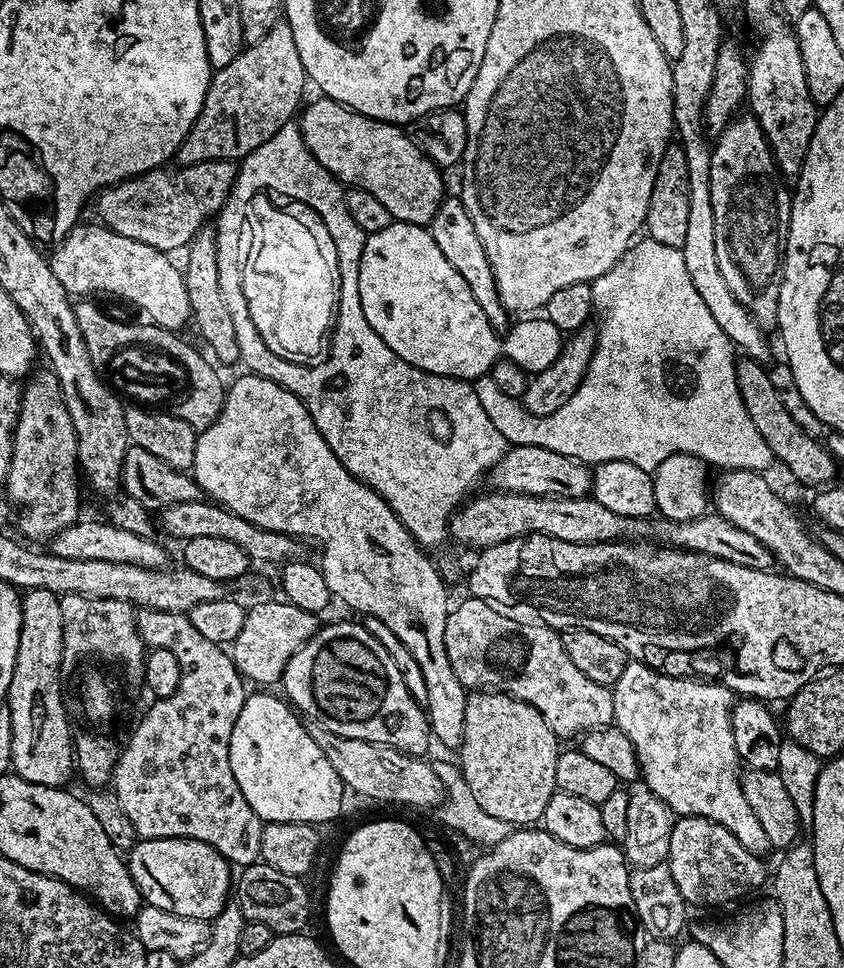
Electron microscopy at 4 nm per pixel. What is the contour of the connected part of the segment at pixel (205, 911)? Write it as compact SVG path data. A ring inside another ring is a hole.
M182 838L141 839L127 853L126 863L144 904L186 918L215 920L234 892L233 865L206 842Z

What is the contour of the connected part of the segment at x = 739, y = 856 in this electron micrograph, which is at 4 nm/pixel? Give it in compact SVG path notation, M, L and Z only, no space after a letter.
M682 816L672 827L666 863L670 874L674 874L674 886L678 886L685 905L701 904L704 908L716 908L719 904L732 904L750 895L755 888L763 886L767 876L769 879L770 872L764 869L764 862L761 857L746 850L746 846L742 846L742 842L738 842L738 838L734 838L734 834L730 834L730 830L718 822L710 822L701 816Z

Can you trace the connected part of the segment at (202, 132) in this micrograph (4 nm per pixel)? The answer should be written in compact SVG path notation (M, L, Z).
M281 18L274 26L274 30L270 30L270 34L266 34L261 41L256 44L249 44L244 51L238 54L238 58L234 58L234 62L230 62L230 66L222 66L215 69L212 74L212 81L206 90L206 98L202 102L202 110L198 114L198 118L194 122L194 126L186 134L186 138L181 140L180 149L175 154L175 159L181 165L197 164L203 160L230 160L239 162L244 157L249 156L254 150L258 150L258 146L262 146L262 142L266 142L266 138L270 138L284 124L289 123L297 115L298 109L301 107L300 99L304 96L304 84L306 85L306 77L304 67L302 66L302 58L298 58L298 46L294 46L294 34L290 30L287 19Z

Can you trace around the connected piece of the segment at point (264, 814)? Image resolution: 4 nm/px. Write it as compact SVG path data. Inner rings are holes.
M256 690L253 696L245 695L242 714L238 714L234 734L230 734L230 770L234 770L246 802L250 802L261 820L269 824L328 824L344 804L346 789L342 778L338 778L338 770L330 766L326 754L318 750L318 742L310 738L305 721L293 711L289 701L268 692L271 691Z

